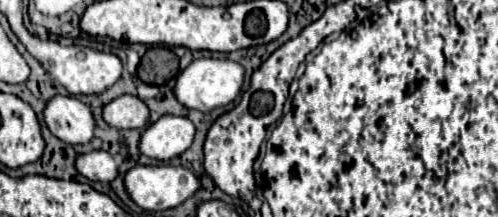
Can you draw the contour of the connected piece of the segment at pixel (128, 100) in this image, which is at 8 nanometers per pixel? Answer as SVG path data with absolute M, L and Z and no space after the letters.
M119 96L117 100L109 102L103 108L105 122L117 130L131 130L131 128L147 128L149 124L149 108L137 96Z

